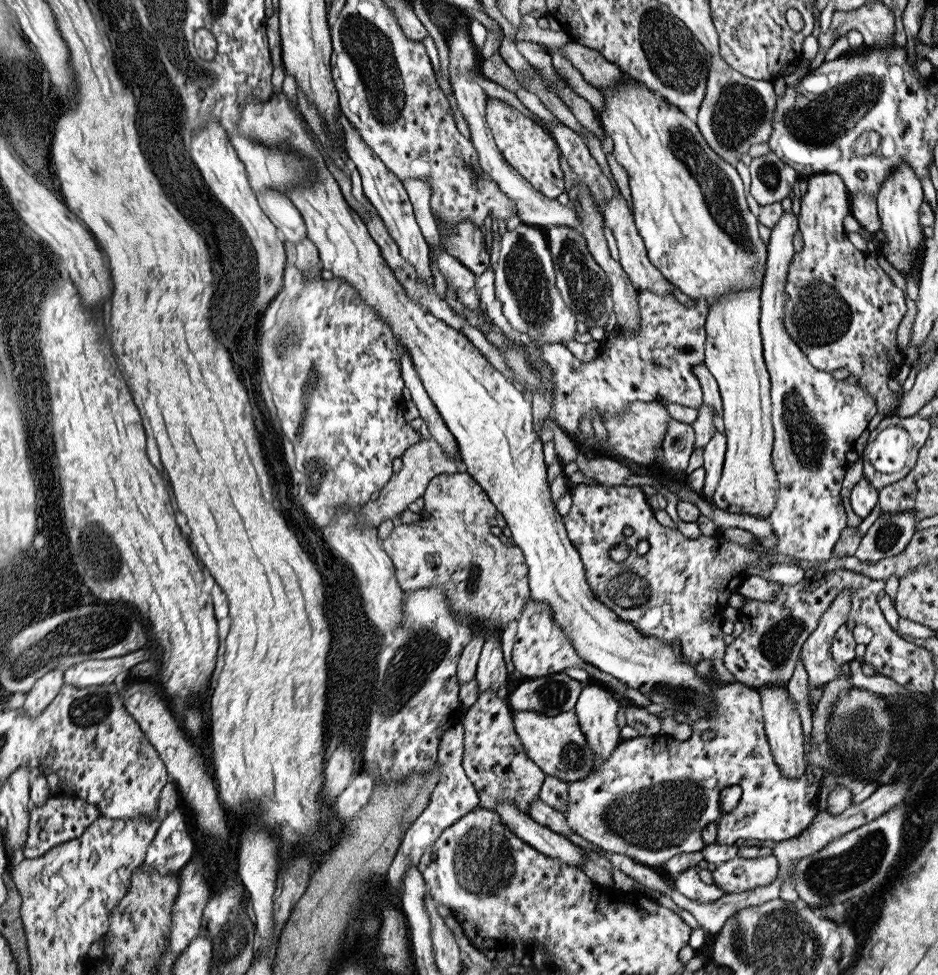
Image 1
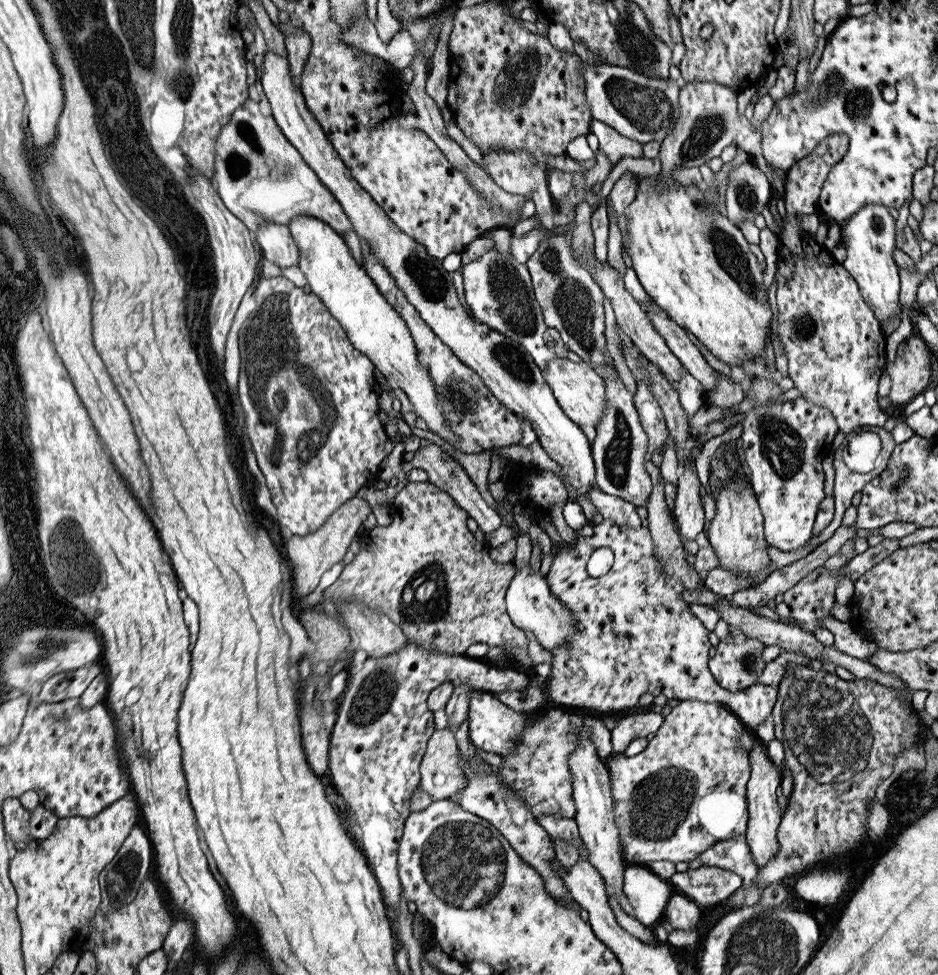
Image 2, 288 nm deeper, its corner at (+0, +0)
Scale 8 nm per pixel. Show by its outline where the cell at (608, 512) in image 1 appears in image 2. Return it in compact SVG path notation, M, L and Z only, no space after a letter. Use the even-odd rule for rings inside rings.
M603 520L601 524L591 524L593 536L581 536L575 534L573 542L561 544L557 548L557 554L553 558L553 564L547 572L547 582L551 584L551 592L559 596L559 600L571 608L571 612L577 618L577 624L581 632L573 636L569 648L551 650L553 662L551 662L551 674L547 682L547 694L549 700L567 706L567 710L573 708L589 708L595 712L595 716L621 716L627 712L637 710L639 696L645 692L651 692L653 696L663 694L667 700L699 700L699 702L721 702L729 710L733 710L739 720L747 726L747 730L755 730L761 722L773 716L773 708L779 698L779 688L753 684L749 688L743 688L743 692L731 692L727 688L721 688L719 682L715 682L711 670L709 670L709 630L703 628L703 624L691 614L691 604L683 602L681 594L687 590L679 578L667 576L659 564L649 532L649 526L631 528L631 526L619 526L613 520ZM609 546L615 554L615 564L611 570L601 576L593 578L587 574L587 562L589 556L597 550Z

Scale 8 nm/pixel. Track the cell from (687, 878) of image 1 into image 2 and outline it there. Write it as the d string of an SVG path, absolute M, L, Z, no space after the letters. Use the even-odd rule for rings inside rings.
M673 892L673 896L671 896L669 902L667 902L663 920L667 920L673 930L691 932L691 930L695 930L695 926L699 924L699 918L701 918L701 916L703 916L701 906L697 906L697 904L695 904L691 898L687 898L685 894Z

